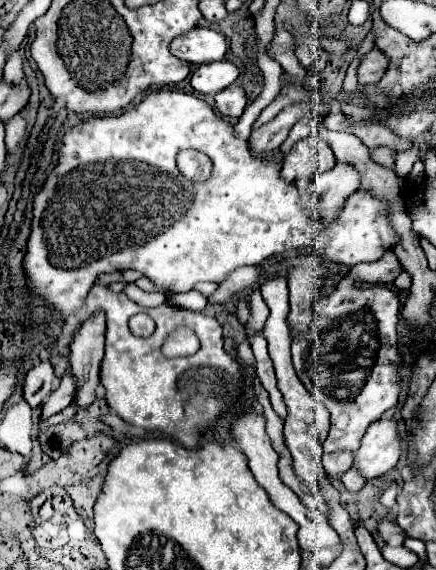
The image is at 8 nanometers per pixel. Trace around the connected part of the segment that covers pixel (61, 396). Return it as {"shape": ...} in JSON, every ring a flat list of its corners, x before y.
{"shape":[[67,372,59,384,59,388,49,396,49,400,43,402,41,406,41,420,47,420,49,416,53,414,59,414,61,410,65,410,71,402,73,402,73,396,75,396,75,386,73,386,73,378,71,374]]}

